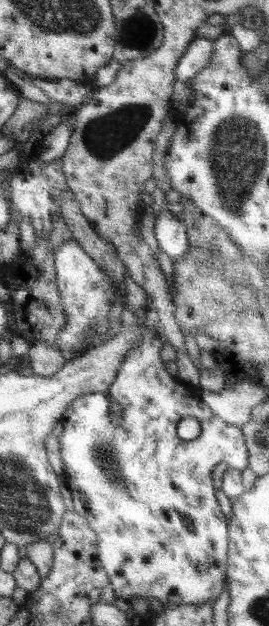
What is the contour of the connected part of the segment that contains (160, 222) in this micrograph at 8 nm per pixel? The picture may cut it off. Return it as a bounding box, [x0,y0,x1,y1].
[155,210,189,262]

